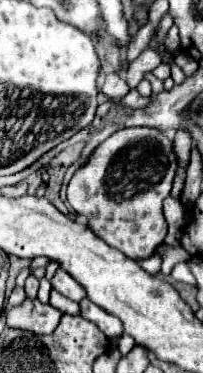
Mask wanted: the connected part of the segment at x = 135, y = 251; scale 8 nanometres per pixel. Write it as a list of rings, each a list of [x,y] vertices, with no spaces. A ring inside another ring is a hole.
[[[124,128],[104,140],[68,184],[70,206],[86,216],[90,230],[132,260],[146,260],[164,242],[168,224],[162,202],[176,170],[172,142],[152,128]]]

